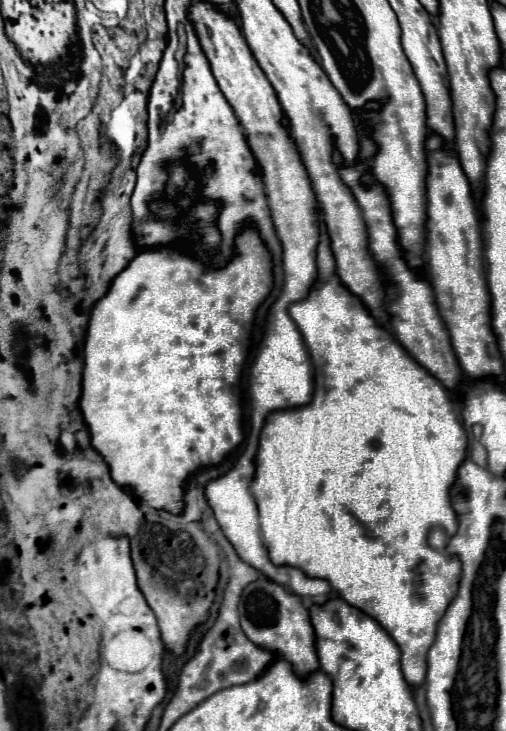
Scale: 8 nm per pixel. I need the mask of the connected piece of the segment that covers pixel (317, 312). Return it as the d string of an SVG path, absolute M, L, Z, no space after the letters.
M322 226L322 236L320 236L318 264L320 264L320 284L316 284L316 288L312 288L308 300L302 300L302 302L296 302L290 306L290 316L296 322L298 330L302 332L306 346L308 346L308 352L312 356L314 368L316 368L314 400L306 406L300 406L300 408L278 410L278 412L268 414L266 424L260 434L258 452L254 458L256 472L250 482L250 492L258 504L260 532L262 532L270 562L274 566L298 568L308 578L328 580L332 584L332 588L336 592L340 592L338 594L340 598L344 598L348 604L352 604L354 608L358 608L366 616L374 618L392 636L392 640L396 640L396 644L400 646L404 678L412 688L418 688L424 684L424 672L426 672L424 660L426 660L428 648L432 646L432 640L436 636L436 626L440 622L440 616L444 614L444 608L448 608L452 596L456 594L456 580L458 580L458 576L438 576L438 572L436 572L436 576L424 576L428 560L436 560L440 564L440 556L438 556L438 552L434 552L428 546L426 536L428 536L428 530L434 526L444 528L448 536L454 536L458 532L458 516L456 516L456 510L452 508L450 488L458 480L456 473L460 464L466 460L468 440L466 440L466 432L462 428L460 416L456 414L458 408L452 402L446 388L434 376L430 376L422 366L418 366L412 360L412 356L408 356L408 352L404 352L400 348L400 342L394 336L390 336L390 330L376 324L376 320L372 320L372 316L368 316L368 312L364 312L364 308L360 308L360 302L354 296L348 296L348 290L340 284L340 280L336 280L336 272L334 272L336 264L332 260L332 252L328 248L328 236L326 236L324 226Z

